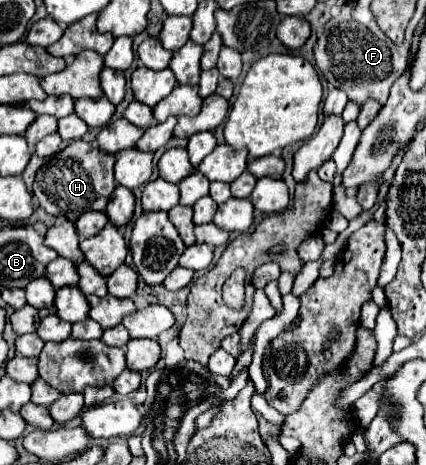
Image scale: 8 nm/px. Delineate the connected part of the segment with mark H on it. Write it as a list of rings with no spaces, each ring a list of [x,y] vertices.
[[[81,139],[69,143],[63,151],[53,155],[39,171],[33,183],[33,193],[37,195],[41,207],[49,215],[65,215],[69,221],[75,221],[81,213],[97,209],[103,211],[113,189],[113,163],[115,157],[93,147],[91,143],[85,143]]]

